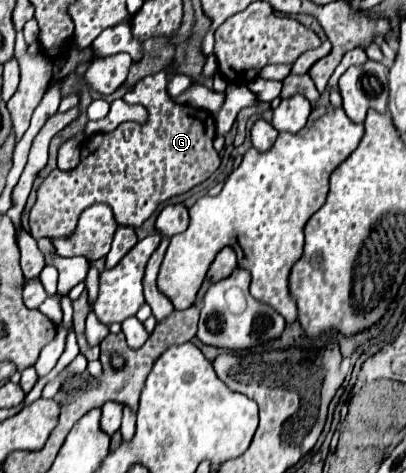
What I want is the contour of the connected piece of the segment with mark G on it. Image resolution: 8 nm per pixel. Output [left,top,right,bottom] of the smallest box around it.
[29,70,219,240]

